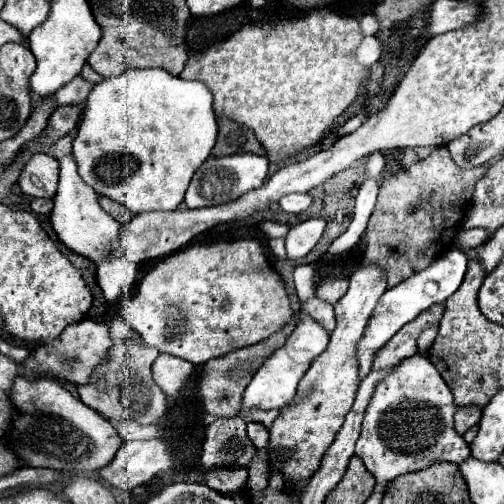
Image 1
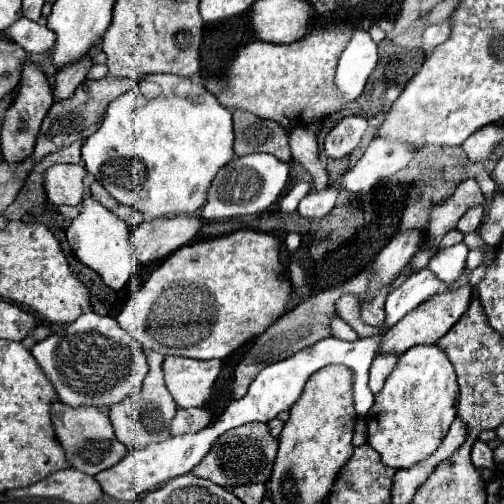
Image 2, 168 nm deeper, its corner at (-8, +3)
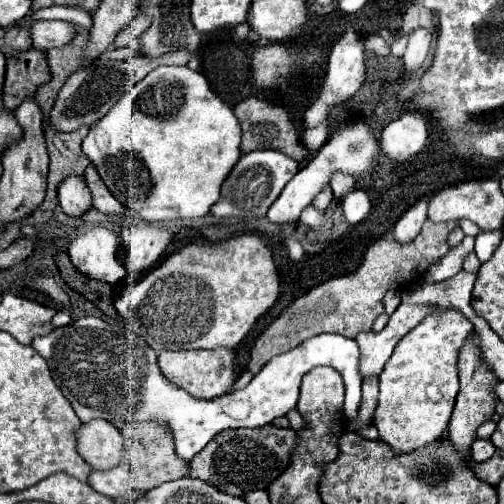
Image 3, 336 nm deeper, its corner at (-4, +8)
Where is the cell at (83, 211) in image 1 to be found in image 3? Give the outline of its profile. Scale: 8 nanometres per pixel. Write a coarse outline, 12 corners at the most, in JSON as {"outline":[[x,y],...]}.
{"outline":[[92,228],[70,242],[68,256],[88,278],[116,284],[120,236]]}

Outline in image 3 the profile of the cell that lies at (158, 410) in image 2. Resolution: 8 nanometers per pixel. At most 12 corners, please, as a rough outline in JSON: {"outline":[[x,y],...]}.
{"outline":[[130,420],[122,430],[134,490],[184,478],[170,430]]}

